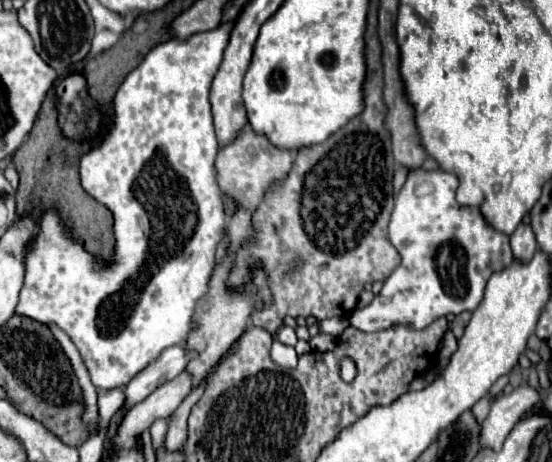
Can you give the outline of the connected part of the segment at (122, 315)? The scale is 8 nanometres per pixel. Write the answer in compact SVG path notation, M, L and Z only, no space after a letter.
M234 20L222 22L214 30L192 34L186 40L172 38L152 48L118 88L108 136L82 156L82 188L114 214L116 252L112 264L102 266L74 242L56 212L42 216L36 244L26 254L26 278L16 314L42 324L56 324L64 330L78 348L96 390L126 386L164 348L182 344L190 330L196 302L208 290L208 278L216 266L216 246L226 226L214 170L218 140L208 94L232 28Z

